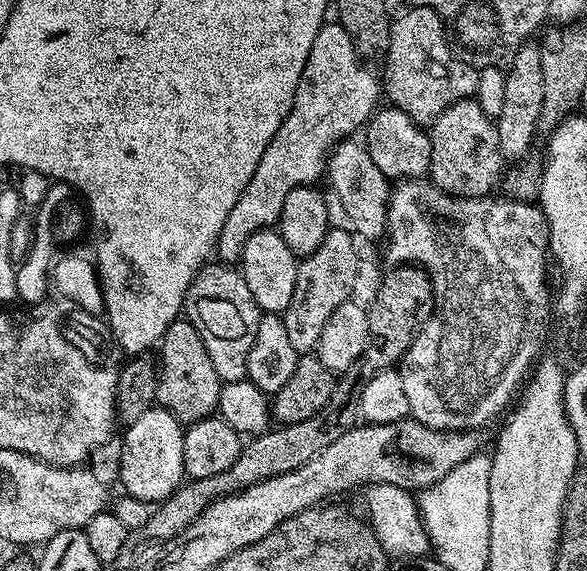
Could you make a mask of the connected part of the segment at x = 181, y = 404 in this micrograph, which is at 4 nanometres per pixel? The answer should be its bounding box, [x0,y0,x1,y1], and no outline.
[156,320,224,426]

